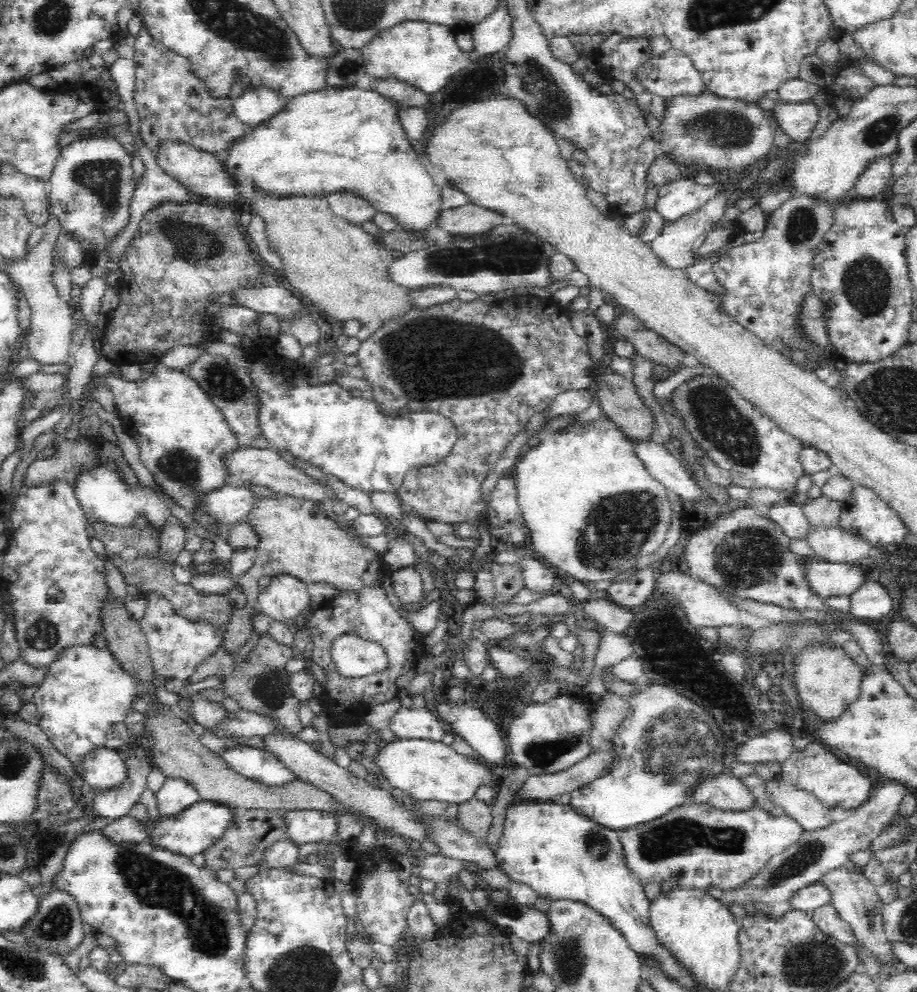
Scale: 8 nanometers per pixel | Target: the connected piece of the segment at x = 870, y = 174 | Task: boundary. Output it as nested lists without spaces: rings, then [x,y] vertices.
[[[888,157],[876,158],[872,160],[871,166],[868,166],[858,181],[856,182],[855,189],[858,194],[858,199],[873,199],[880,197],[885,184],[891,180],[892,167]]]

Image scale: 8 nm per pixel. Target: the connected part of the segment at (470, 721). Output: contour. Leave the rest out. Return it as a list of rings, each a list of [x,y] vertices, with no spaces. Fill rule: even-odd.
[[[432,699],[436,704],[434,710],[445,722],[454,722],[462,739],[466,740],[474,752],[483,761],[492,765],[502,765],[504,762],[504,744],[498,736],[496,724],[492,724],[488,718],[484,718],[476,708],[462,706],[458,710],[453,708],[447,700]],[[484,756],[484,757],[481,757]]]

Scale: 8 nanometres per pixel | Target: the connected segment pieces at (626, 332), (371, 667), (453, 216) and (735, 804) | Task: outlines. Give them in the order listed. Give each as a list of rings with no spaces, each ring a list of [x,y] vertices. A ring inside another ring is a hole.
[[[620,316],[616,328],[621,338],[632,342],[636,355],[655,366],[662,366],[668,373],[678,371],[686,362],[686,353],[666,337],[654,332],[650,327]]]
[[[342,634],[340,638],[336,638],[333,658],[341,674],[348,676],[370,674],[380,670],[388,662],[378,643],[355,634]]]
[[[476,204],[441,208],[437,218],[437,226],[450,233],[451,236],[483,235],[492,228],[502,225],[503,216],[494,210],[488,210]]]
[[[728,772],[706,784],[698,786],[690,805],[706,805],[712,809],[729,812],[747,812],[759,807],[756,798],[743,779]]]

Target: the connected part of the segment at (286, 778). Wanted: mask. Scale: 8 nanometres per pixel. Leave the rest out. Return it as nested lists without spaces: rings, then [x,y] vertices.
[[[241,746],[224,751],[222,755],[236,772],[266,786],[287,788],[294,782],[302,781],[292,769],[268,750]]]

